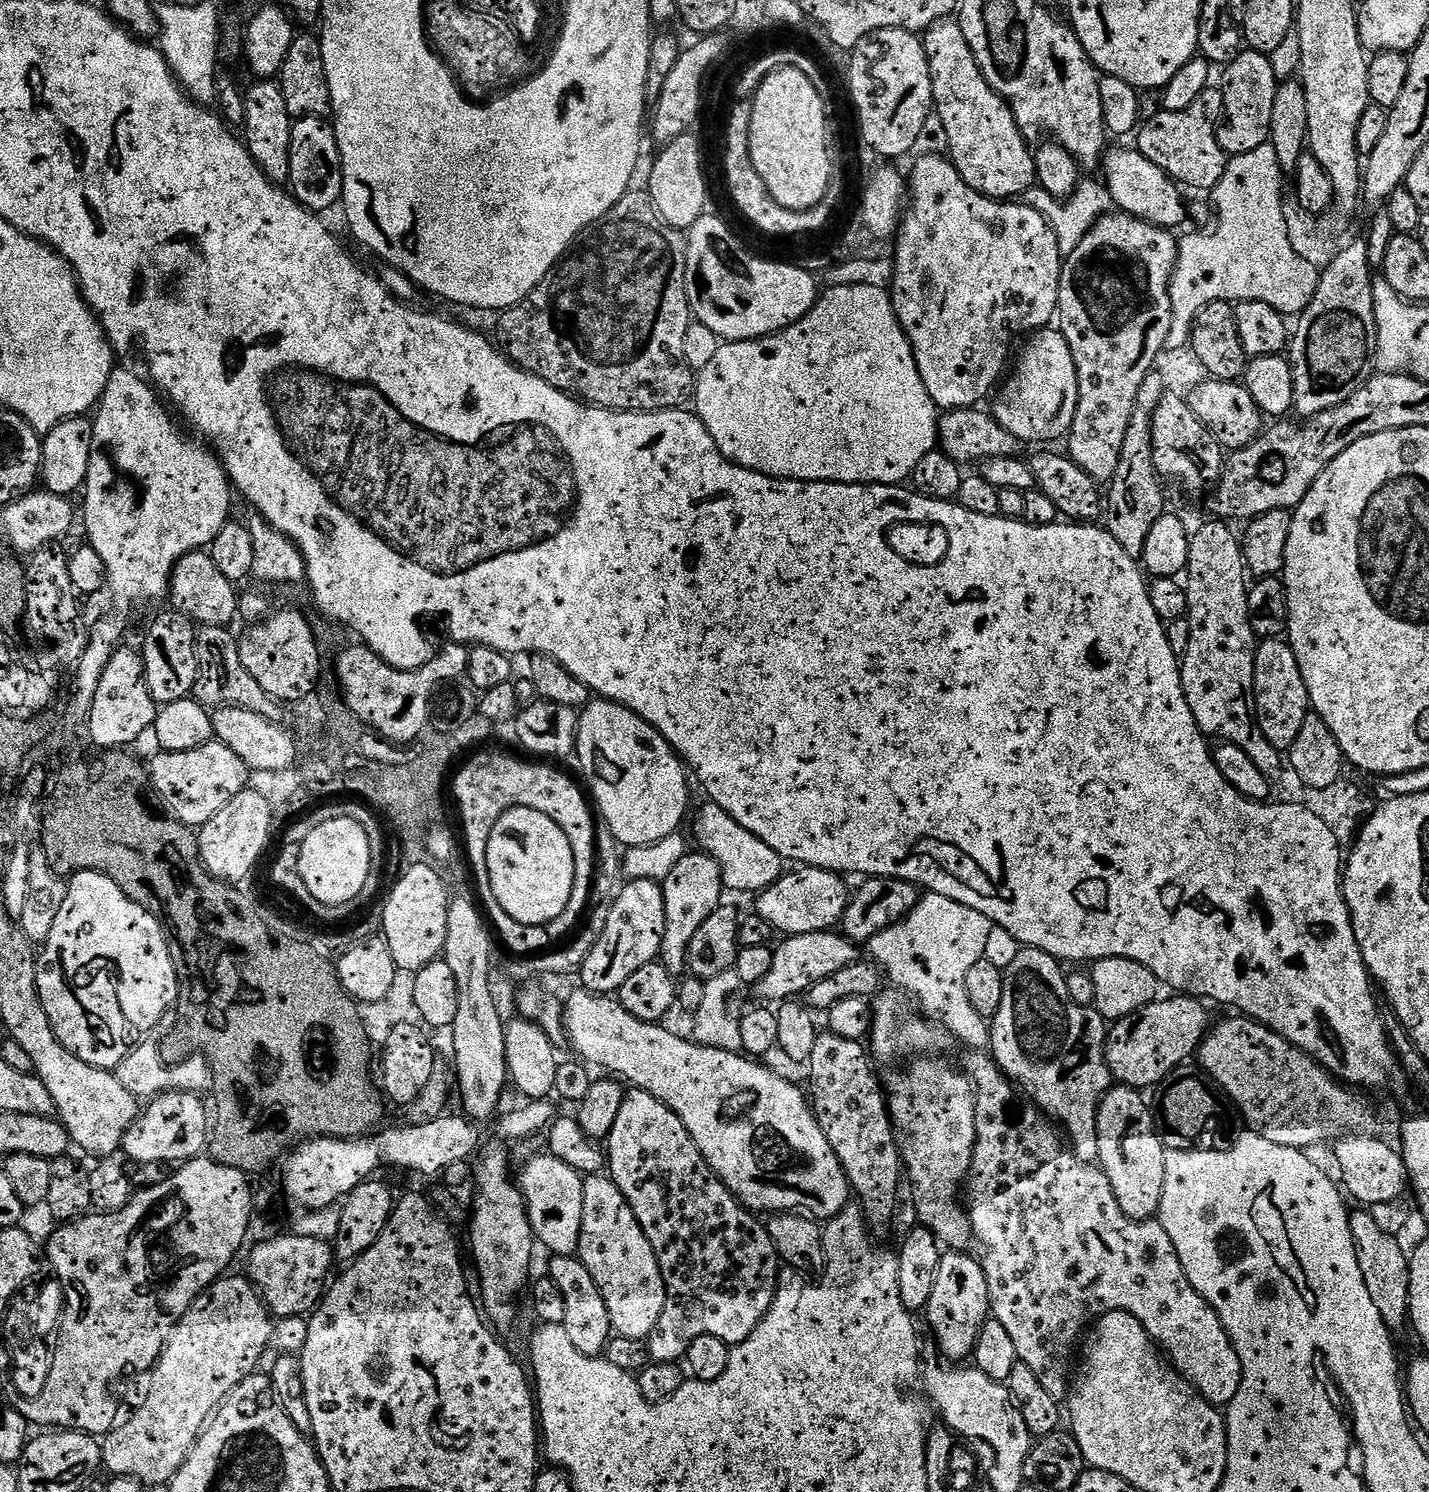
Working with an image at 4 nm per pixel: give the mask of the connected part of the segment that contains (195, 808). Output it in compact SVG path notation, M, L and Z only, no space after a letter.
M213 742L185 752L160 750L157 753L152 768L150 764L151 787L168 803L167 811L193 830L200 830L203 824L211 825L215 816L249 787L250 769L225 744Z

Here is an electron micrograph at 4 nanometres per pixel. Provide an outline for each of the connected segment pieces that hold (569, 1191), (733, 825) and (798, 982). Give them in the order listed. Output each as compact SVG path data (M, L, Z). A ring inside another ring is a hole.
M551 1154L536 1156L528 1164L528 1181L522 1184L532 1235L549 1248L552 1256L576 1256L582 1234L585 1177Z
M707 801L698 812L693 813L694 836L699 844L699 849L705 855L712 856L719 864L721 881L725 889L738 892L752 892L756 894L771 886L779 880L785 869L785 861L776 851L767 846L757 835L742 827L729 812L720 806ZM784 867L784 869L782 869Z
M836 930L789 936L783 942L785 944L780 949L777 947L773 951L773 965L758 988L762 995L769 996L775 1002L787 1001L807 993L815 981L828 979L858 960L857 945Z

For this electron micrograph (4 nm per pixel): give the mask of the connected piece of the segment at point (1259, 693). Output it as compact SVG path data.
M1264 638L1259 641L1254 666L1254 682L1256 683L1256 722L1270 746L1281 750L1291 749L1294 738L1298 738L1298 730L1302 730L1302 722L1310 714L1306 682L1302 682L1302 674L1298 670L1298 662L1294 658L1292 648L1280 638Z

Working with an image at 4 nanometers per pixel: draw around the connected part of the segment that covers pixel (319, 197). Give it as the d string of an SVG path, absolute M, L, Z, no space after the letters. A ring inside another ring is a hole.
M302 116L293 123L288 184L296 201L317 214L324 214L327 208L332 208L335 204L337 207L343 201L342 158L338 150L336 129L327 119L319 116Z

